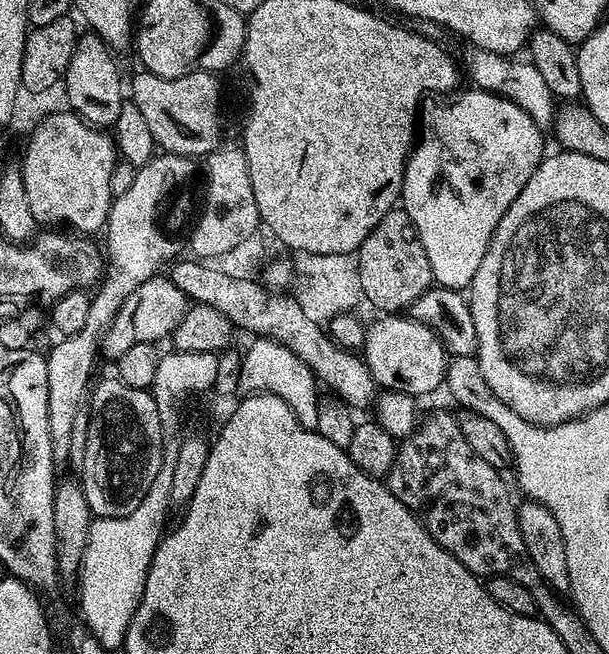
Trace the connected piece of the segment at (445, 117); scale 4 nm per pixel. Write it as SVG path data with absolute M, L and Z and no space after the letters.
M475 86L469 87L469 89L469 92L464 92L461 96L453 95L451 97L453 100L449 104L432 104L428 109L426 109L427 107L423 109L422 135L417 139L412 151L408 153L408 161L404 167L404 191L402 193L404 212L410 214L412 225L416 227L416 233L422 242L422 250L426 250L426 258L430 258L433 281L441 288L457 290L467 289L471 285L474 274L478 274L478 266L482 266L482 258L490 246L490 238L494 234L498 222L502 222L502 214L506 214L506 210L510 210L510 202L514 202L514 198L518 198L518 194L522 194L522 186L526 186L530 174L534 174L534 170L546 155L544 136L540 133L535 118L523 108L523 103L508 100L496 92L483 92L481 88Z

